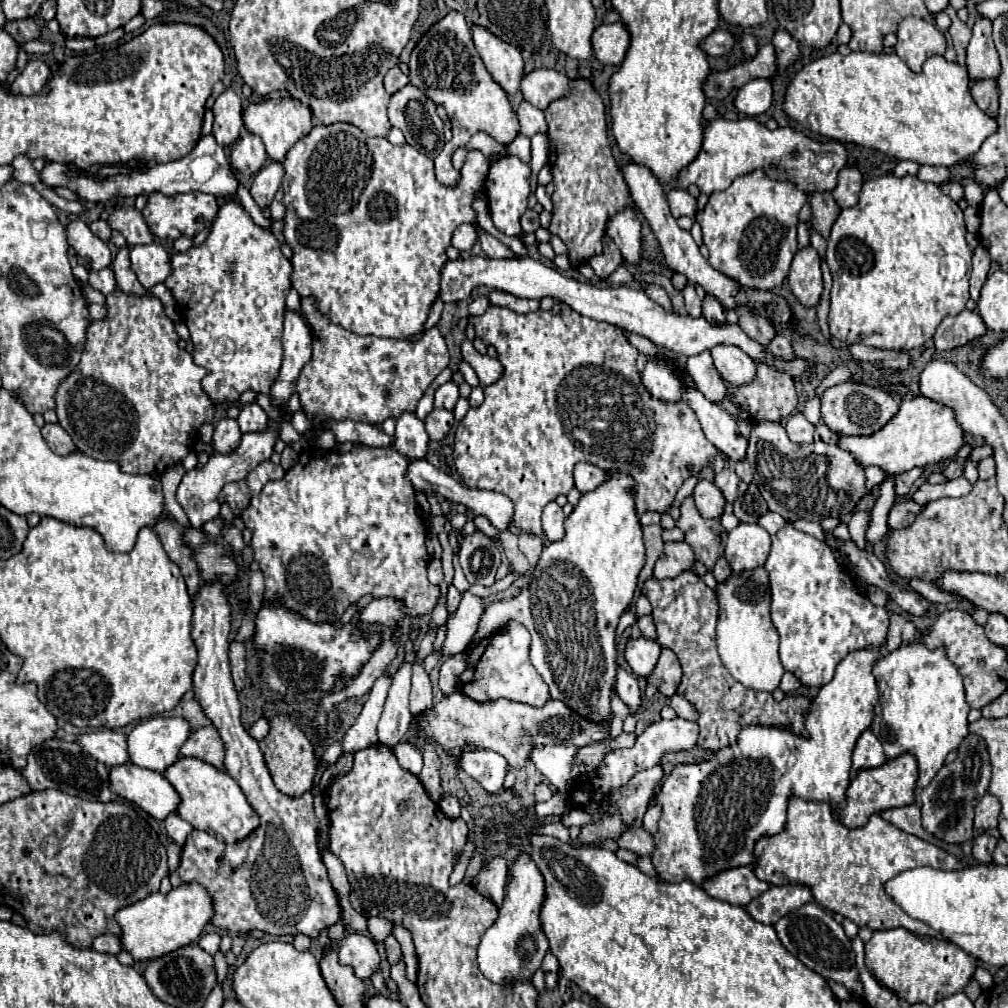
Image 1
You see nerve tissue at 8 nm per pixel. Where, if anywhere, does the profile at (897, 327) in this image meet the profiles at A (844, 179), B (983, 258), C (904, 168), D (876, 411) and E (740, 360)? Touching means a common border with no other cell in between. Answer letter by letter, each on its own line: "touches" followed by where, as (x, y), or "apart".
A: touches (857, 199)
B: touches (970, 274)
C: touches (902, 176)
D: apart
E: apart

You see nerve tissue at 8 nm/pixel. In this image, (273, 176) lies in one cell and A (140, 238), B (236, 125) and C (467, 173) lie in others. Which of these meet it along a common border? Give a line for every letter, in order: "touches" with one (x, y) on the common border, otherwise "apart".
A: apart
B: apart
C: touches (283, 173)

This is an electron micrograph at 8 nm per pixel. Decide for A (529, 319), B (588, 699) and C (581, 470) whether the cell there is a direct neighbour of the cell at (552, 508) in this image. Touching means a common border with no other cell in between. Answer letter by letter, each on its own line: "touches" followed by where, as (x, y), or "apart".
A: touches (541, 515)
B: touches (563, 535)
C: apart

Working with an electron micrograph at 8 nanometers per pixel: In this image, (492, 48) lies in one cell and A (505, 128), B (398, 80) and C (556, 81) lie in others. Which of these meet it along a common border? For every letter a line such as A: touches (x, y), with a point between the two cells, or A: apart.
A: touches (484, 64)
B: apart
C: touches (520, 82)

